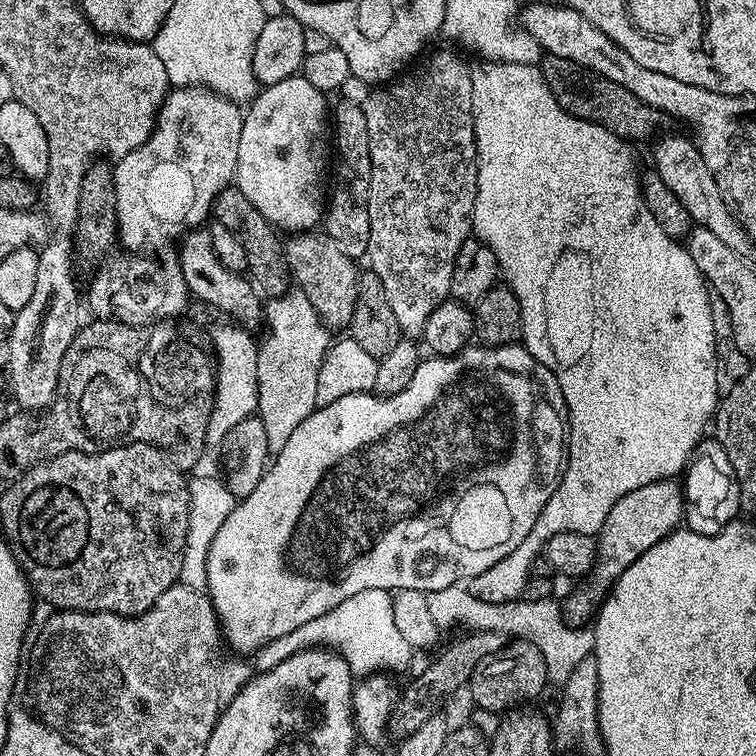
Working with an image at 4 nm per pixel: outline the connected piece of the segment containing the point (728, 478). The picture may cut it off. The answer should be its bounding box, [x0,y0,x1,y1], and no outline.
[682,438,740,536]

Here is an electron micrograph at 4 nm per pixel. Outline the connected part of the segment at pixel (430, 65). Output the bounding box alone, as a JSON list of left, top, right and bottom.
[362,52,478,338]

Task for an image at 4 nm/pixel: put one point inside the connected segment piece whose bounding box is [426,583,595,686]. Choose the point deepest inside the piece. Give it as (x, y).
(563, 645)

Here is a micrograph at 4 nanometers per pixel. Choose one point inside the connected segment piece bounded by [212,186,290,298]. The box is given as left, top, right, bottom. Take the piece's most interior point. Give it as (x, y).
(267, 266)

